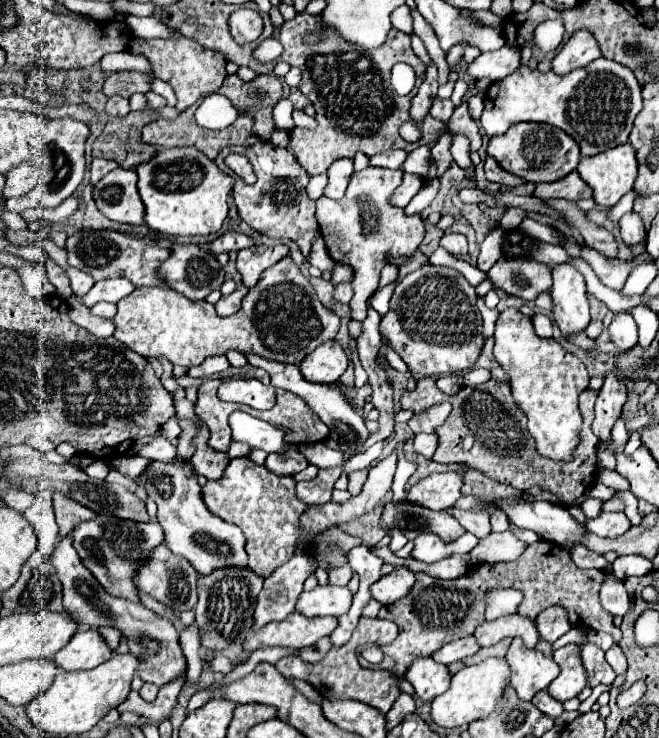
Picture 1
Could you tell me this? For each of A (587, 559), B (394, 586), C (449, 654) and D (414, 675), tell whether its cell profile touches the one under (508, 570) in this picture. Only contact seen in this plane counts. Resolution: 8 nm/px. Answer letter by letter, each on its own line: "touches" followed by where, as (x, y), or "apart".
A: touches (578, 565)
B: touches (406, 595)
C: touches (450, 642)
D: touches (414, 660)

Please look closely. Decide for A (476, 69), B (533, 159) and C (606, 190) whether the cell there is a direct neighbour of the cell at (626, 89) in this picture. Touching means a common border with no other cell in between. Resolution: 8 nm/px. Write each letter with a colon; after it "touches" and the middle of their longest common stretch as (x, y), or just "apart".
A: touches (506, 76)
B: touches (544, 123)
C: touches (603, 150)

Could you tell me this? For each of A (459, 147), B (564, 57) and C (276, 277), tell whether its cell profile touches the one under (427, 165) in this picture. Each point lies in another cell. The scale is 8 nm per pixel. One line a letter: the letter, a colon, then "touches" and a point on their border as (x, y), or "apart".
A: apart
B: apart
C: apart

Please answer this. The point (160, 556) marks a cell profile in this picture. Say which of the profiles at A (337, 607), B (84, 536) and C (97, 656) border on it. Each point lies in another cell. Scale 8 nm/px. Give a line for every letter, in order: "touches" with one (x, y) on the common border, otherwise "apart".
A: apart
B: touches (142, 564)
C: apart

